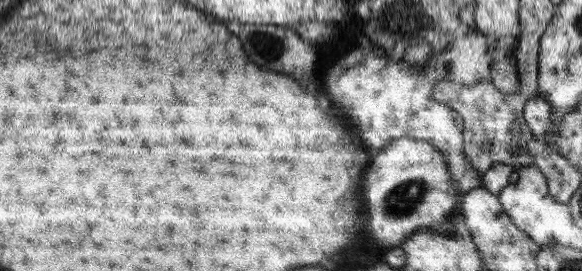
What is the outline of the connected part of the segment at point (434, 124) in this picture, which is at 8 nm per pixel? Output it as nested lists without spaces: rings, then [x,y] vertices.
[[[433,100],[427,109],[413,115],[410,124],[405,128],[404,137],[425,140],[430,143],[446,161],[450,180],[452,180],[459,192],[463,194],[471,188],[480,186],[481,177],[472,168],[470,162],[465,159],[462,129],[463,120],[461,116],[456,111],[452,111],[446,104]]]

